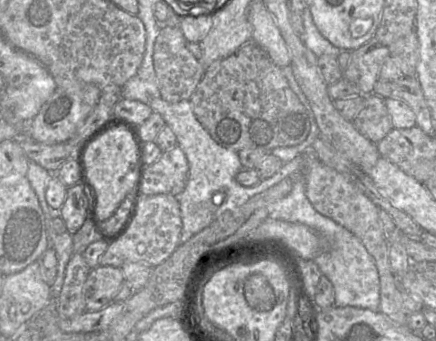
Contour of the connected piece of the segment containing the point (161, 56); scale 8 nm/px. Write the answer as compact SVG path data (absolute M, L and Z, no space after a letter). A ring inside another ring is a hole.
M179 27L161 28L154 43L153 65L161 96L169 102L189 100L205 71L205 66L187 49L187 41Z

